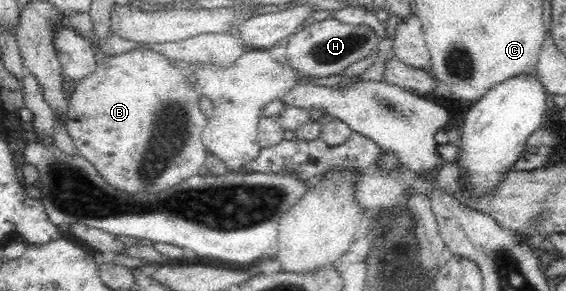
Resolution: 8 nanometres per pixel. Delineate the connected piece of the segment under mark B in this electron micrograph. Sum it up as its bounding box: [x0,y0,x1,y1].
[65,46,207,195]

